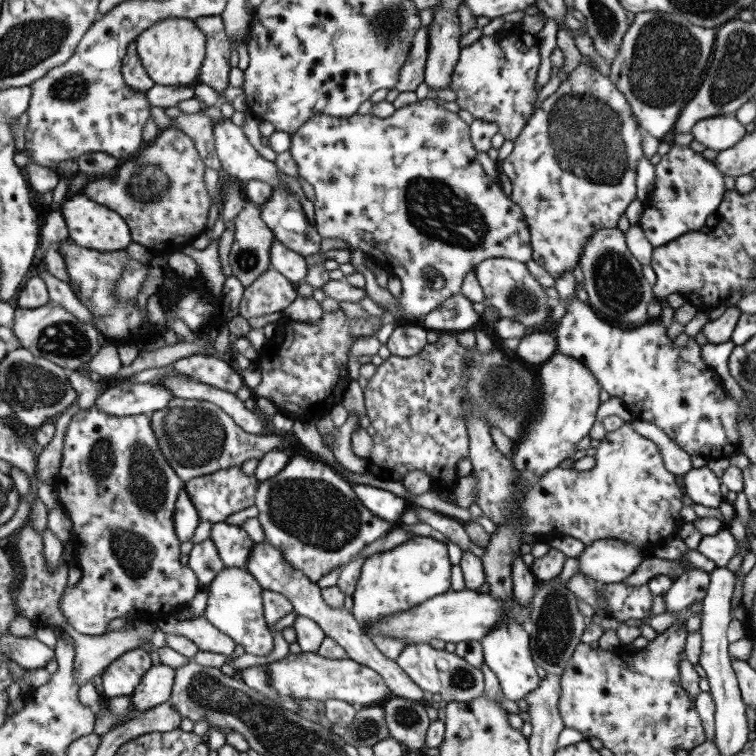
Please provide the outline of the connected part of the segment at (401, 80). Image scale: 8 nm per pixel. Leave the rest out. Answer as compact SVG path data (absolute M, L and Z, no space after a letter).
M428 26L419 28L415 35L409 53L401 65L401 70L397 75L397 83L393 89L397 92L411 92L417 88L418 84L423 82L424 66L427 58L427 45L429 45L429 36L427 36Z

